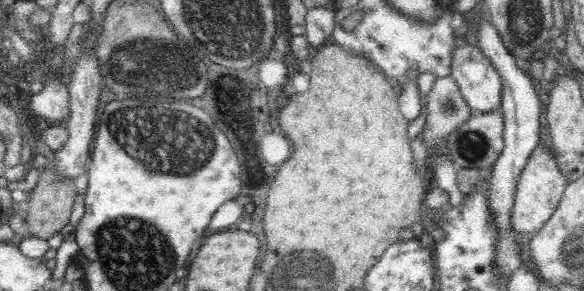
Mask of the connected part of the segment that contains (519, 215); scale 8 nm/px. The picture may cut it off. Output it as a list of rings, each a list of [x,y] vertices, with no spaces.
[[[539,141],[540,145],[533,151],[533,154],[529,157],[529,162],[523,169],[522,175],[517,183],[516,197],[514,202],[514,209],[512,214],[512,227],[518,234],[537,232],[544,227],[544,224],[554,216],[555,209],[558,207],[562,194],[566,189],[567,181],[563,178],[560,170],[557,168],[554,157],[551,153],[551,149],[545,148],[542,144],[543,141]]]

